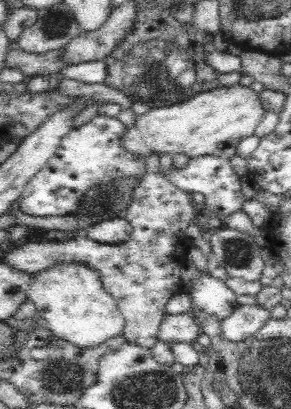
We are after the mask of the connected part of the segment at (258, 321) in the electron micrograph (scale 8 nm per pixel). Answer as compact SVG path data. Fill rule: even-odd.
M241 306L231 317L224 319L219 325L220 338L228 344L240 344L270 319L271 313L268 310L253 307Z

